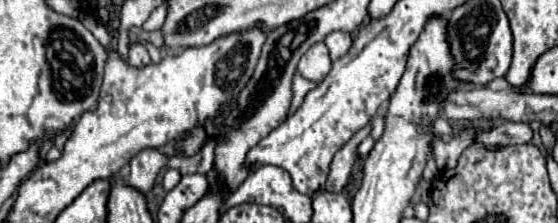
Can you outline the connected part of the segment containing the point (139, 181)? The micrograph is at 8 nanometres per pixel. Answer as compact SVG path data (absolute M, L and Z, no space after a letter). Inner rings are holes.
M147 148L145 152L137 154L133 160L131 160L131 172L129 172L129 180L127 184L131 188L135 188L137 192L141 194L147 194L153 184L155 184L155 178L159 176L161 168L167 166L167 160L169 156L163 156L159 150L155 148Z

